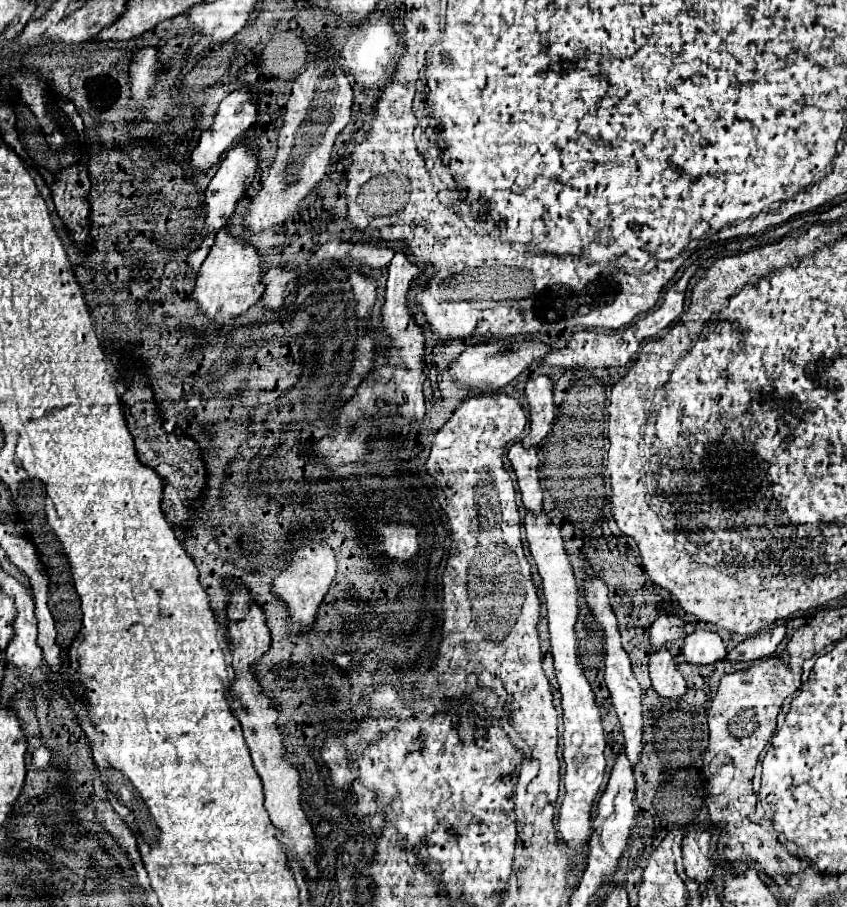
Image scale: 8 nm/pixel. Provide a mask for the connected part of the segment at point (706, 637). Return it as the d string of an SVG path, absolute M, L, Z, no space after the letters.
M697 627L695 633L685 637L683 655L693 665L711 665L715 661L725 659L727 649L717 633Z

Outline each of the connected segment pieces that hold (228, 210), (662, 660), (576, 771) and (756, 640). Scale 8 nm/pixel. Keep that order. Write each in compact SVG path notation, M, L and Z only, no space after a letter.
M239 143L239 145L235 145L235 147L231 147L231 149L227 151L227 157L221 161L219 171L217 171L215 177L211 179L211 183L209 183L209 187L207 187L207 193L205 193L205 195L207 195L207 221L205 221L205 229L203 229L203 243L201 243L199 251L195 251L195 253L189 255L189 265L191 265L195 271L201 267L203 259L207 257L207 253L209 253L213 241L215 241L215 235L219 233L219 229L221 229L221 227L229 221L229 217L233 215L237 201L239 201L239 199L243 197L243 193L251 187L253 179L257 177L257 169L259 169L259 159L257 159L257 155L255 155L255 151L253 151L251 145Z
M663 647L655 651L649 659L649 675L653 681L653 689L667 699L679 699L685 693L685 679L677 669L671 653Z
M531 513L525 515L525 529L527 529L527 541L533 555L533 561L539 569L539 575L543 579L543 595L547 605L547 619L549 619L549 633L551 633L551 651L555 659L555 673L559 681L561 691L561 705L563 705L563 759L565 759L565 799L561 803L559 813L559 837L561 841L573 849L577 855L583 855L581 867L587 865L587 841L593 833L591 827L591 805L595 801L595 795L603 783L605 773L605 735L601 727L599 709L595 703L595 695L579 669L577 663L577 641L575 641L575 621L577 621L577 581L571 569L571 563L567 559L563 539L559 535L559 527L553 525L553 521L545 513Z
M775 625L765 633L759 633L759 635L753 635L749 639L745 639L743 643L737 645L737 649L733 649L729 653L729 661L731 663L751 663L751 661L773 655L777 645L785 637L785 631L787 631L785 625Z

